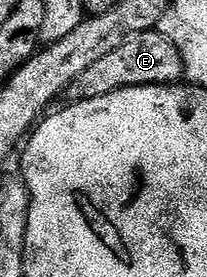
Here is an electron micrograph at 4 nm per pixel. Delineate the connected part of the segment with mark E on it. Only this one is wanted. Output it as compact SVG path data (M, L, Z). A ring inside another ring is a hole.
M158 29L148 32L136 32L120 48L108 52L96 64L91 64L85 72L80 72L65 90L65 97L70 102L96 100L96 96L108 96L108 92L116 92L120 88L136 88L156 84L157 86L172 86L181 83L184 78L184 67L180 52L176 52L176 44L168 40Z

